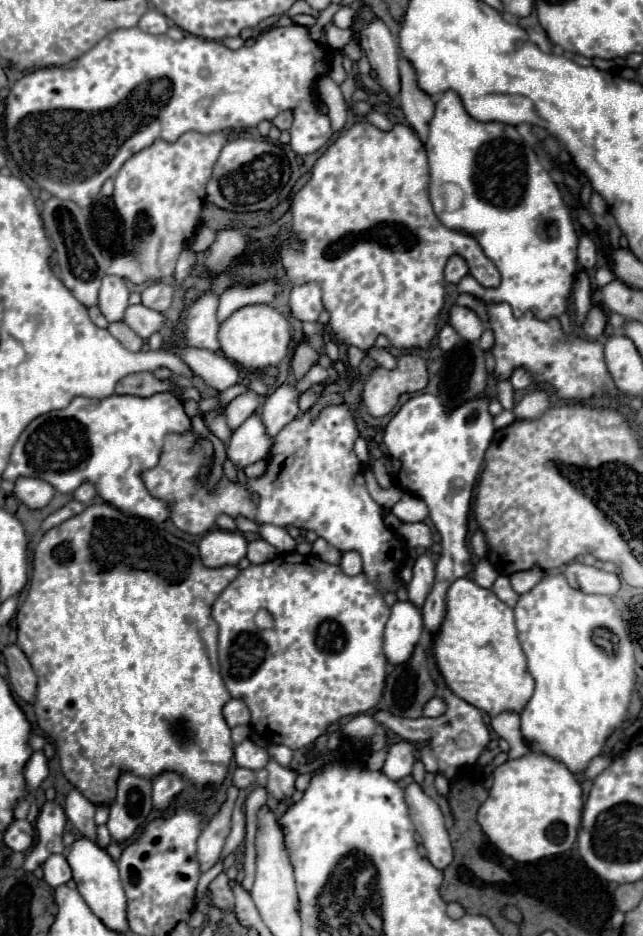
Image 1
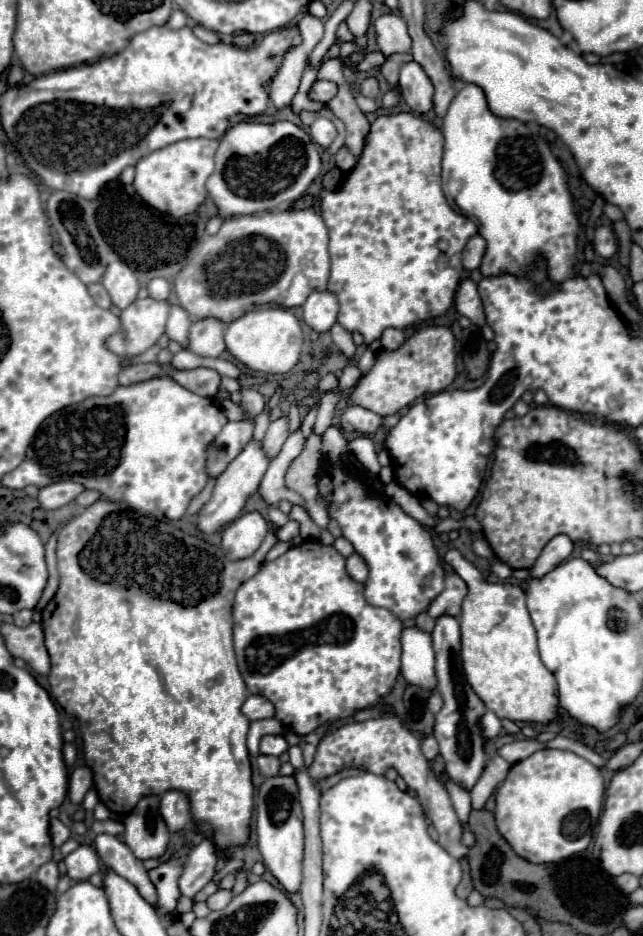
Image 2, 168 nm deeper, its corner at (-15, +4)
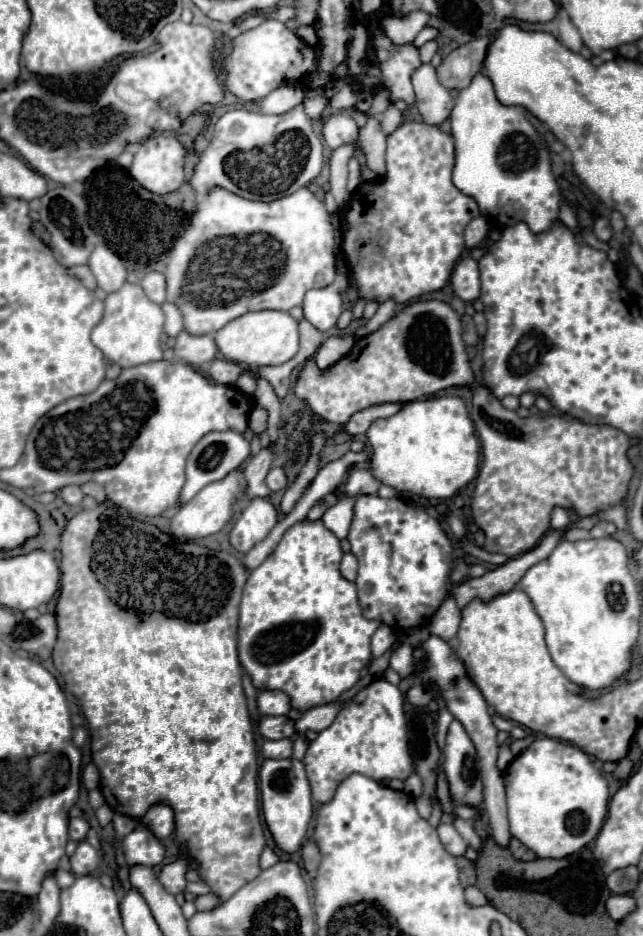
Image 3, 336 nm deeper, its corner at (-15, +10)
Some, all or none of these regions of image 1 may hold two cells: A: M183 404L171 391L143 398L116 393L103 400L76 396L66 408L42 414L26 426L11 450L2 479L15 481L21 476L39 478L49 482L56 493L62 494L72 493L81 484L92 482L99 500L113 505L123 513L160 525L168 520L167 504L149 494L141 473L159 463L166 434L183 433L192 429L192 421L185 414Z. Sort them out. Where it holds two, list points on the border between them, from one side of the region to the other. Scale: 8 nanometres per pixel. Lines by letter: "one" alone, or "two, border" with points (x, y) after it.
A: one

